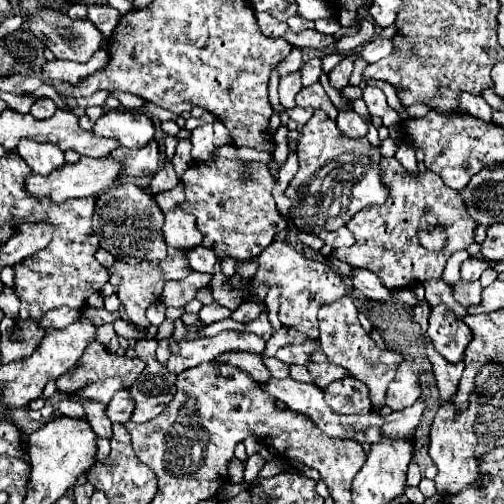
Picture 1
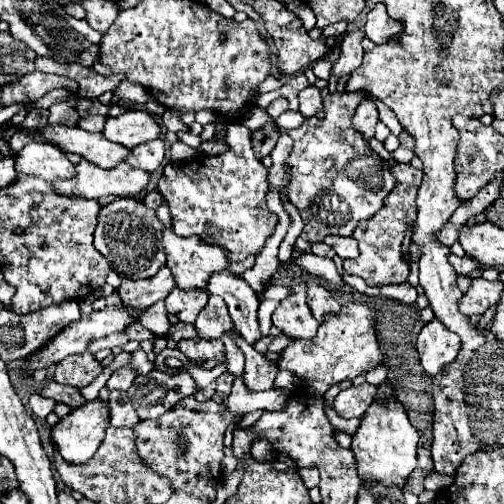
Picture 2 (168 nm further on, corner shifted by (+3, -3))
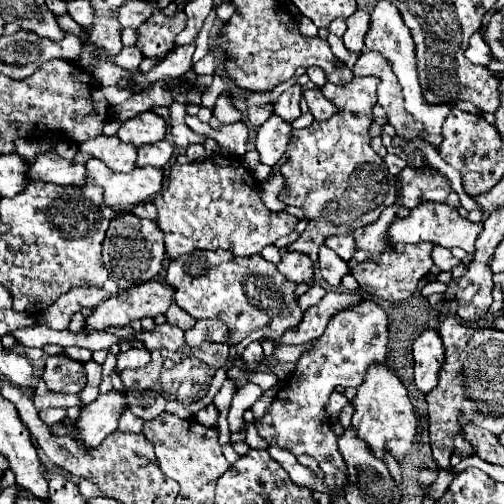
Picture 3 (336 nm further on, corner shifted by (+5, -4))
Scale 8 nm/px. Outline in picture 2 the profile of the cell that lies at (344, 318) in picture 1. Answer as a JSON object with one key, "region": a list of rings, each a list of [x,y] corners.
{"region":[[[310,279],[306,283],[308,283],[308,303],[310,303],[312,315],[316,317],[318,323],[324,323],[324,315],[328,315],[328,313],[340,313],[342,305],[332,297],[332,293],[328,289],[324,289],[322,285],[318,285]]]}

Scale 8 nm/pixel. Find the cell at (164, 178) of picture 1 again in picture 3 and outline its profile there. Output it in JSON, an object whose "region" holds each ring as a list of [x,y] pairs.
{"region":[[[144,202],[144,204],[138,204],[130,210],[130,214],[138,216],[138,218],[148,218],[148,220],[156,220],[156,208],[152,202]]]}

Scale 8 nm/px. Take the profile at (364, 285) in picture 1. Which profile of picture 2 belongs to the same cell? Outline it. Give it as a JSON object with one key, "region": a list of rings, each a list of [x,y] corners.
{"region":[[[304,253],[300,257],[300,265],[312,273],[312,275],[318,275],[318,277],[324,277],[328,283],[340,287],[340,289],[348,289],[348,283],[342,279],[342,275],[338,273],[336,269],[336,263],[328,257],[316,257],[314,253]]]}

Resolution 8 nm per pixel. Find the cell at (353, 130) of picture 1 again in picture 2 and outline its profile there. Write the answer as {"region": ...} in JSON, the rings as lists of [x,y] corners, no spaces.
{"region":[[[362,101],[356,107],[356,113],[352,117],[352,125],[356,127],[356,131],[360,131],[364,135],[364,139],[372,139],[374,137],[374,127],[378,121],[378,109],[372,101]]]}

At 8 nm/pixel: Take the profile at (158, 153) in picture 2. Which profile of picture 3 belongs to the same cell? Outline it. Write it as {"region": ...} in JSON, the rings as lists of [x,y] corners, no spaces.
{"region":[[[168,140],[162,142],[154,142],[154,144],[146,144],[138,148],[138,166],[156,166],[156,168],[164,168],[168,164],[168,160],[174,154],[174,146]]]}

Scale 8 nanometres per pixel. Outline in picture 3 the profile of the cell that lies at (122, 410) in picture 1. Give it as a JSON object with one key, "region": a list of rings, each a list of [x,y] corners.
{"region":[[[126,410],[120,418],[120,430],[122,432],[142,432],[142,426],[144,426],[144,420],[138,420],[138,416],[134,416],[130,410]]]}

